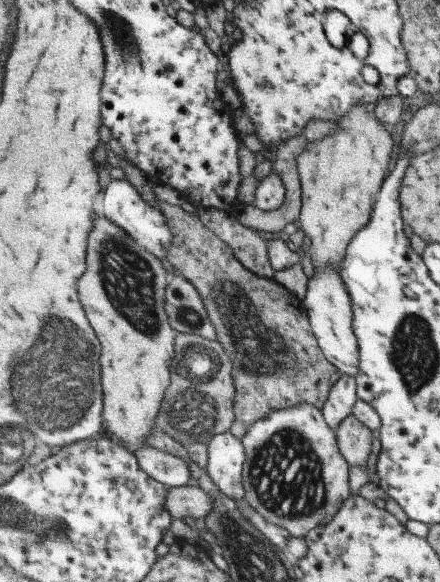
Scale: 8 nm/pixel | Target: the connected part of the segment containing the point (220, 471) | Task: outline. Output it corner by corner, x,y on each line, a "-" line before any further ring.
231,431
217,434
208,443
206,471
227,497
238,502
246,498
244,469
248,459
242,438

